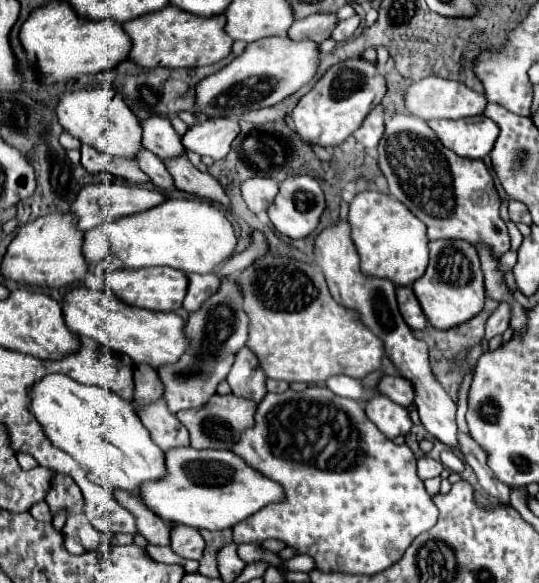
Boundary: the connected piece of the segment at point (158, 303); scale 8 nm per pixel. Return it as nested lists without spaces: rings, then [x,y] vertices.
[[[140,268],[140,270],[112,270],[108,272],[108,286],[124,302],[138,308],[150,308],[160,312],[176,312],[182,308],[182,300],[188,290],[188,276],[174,268]]]

